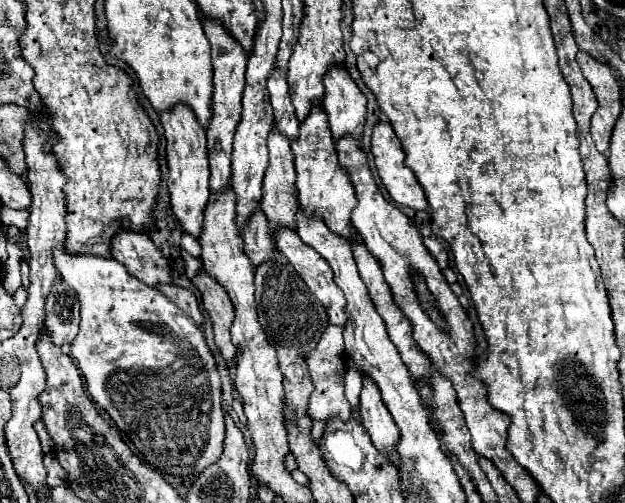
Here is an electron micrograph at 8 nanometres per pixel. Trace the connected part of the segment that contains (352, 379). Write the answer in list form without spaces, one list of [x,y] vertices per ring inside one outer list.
[[[350,367],[350,369],[346,371],[344,385],[346,385],[346,399],[350,401],[352,407],[356,407],[356,405],[358,405],[360,391],[362,391],[362,377],[360,377],[360,371],[358,371],[356,367]]]

